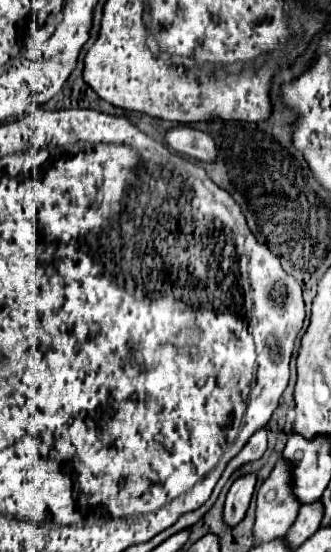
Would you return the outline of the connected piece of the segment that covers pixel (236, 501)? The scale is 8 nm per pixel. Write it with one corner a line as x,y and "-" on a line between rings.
247,473
247,475
235,479
235,483
231,485
231,489
227,493
225,509
223,509
223,519
229,527
237,525
245,517
253,491
255,491
255,483
257,483
257,475

